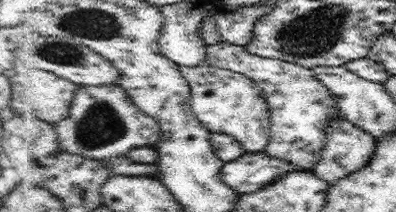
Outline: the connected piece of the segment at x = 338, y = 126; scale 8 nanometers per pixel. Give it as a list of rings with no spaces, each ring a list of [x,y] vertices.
[[[341,113],[339,118],[331,122],[327,130],[328,144],[323,152],[322,160],[318,163],[314,172],[326,179],[330,184],[338,184],[344,178],[359,170],[365,169],[373,160],[379,147],[379,140],[368,130],[364,130],[357,123],[344,117]]]

